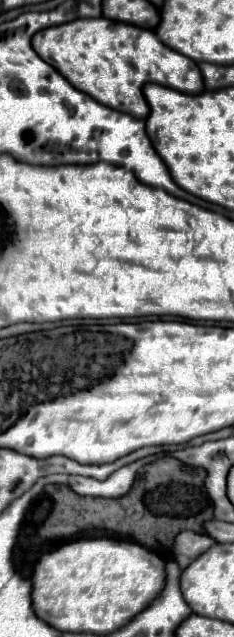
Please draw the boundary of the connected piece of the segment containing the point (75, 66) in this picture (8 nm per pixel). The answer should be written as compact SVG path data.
M78 18L68 24L50 26L34 34L32 46L42 60L54 66L74 88L86 92L100 104L126 112L134 118L146 118L144 84L154 82L186 94L204 90L200 68L188 56L164 46L156 32L108 18Z

